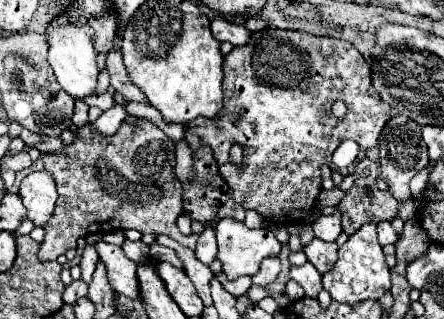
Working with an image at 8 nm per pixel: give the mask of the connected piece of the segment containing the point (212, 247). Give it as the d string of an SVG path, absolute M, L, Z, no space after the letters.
M205 226L197 240L197 258L207 266L217 258L217 242L215 242L215 230L211 226Z

